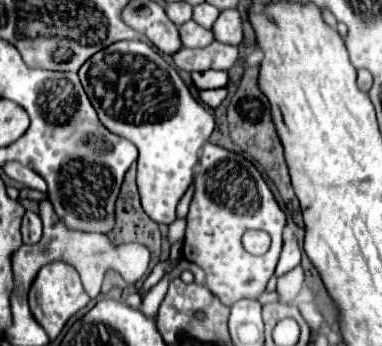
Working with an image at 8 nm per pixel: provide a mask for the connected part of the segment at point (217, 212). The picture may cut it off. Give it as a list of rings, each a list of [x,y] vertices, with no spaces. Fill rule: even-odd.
[[[205,143],[199,167],[201,169],[197,169],[193,181],[195,191],[187,213],[187,231],[181,255],[205,271],[209,291],[219,297],[223,305],[231,307],[239,299],[257,299],[279,261],[285,213],[277,205],[261,173],[245,157]],[[247,229],[269,233],[271,249],[265,255],[251,255],[245,251],[241,237]]]

